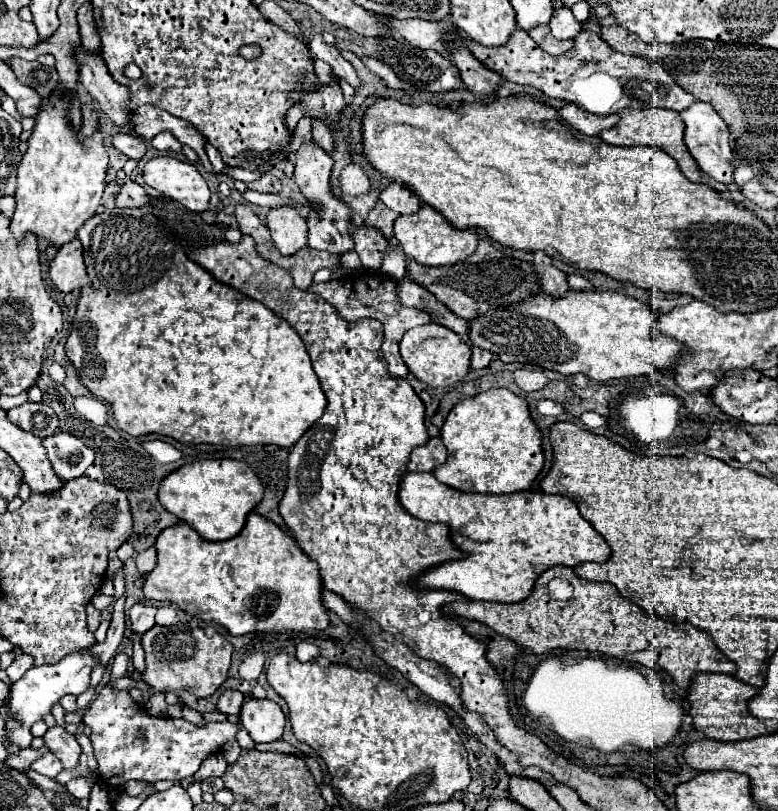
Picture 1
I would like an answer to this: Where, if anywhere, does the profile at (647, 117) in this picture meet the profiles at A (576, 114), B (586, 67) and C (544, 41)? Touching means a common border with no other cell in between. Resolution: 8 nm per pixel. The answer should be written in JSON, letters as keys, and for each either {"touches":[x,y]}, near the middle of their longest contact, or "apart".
{"A":{"touches":[611,126]},"B":{"touches":[649,108]},"C":"apart"}

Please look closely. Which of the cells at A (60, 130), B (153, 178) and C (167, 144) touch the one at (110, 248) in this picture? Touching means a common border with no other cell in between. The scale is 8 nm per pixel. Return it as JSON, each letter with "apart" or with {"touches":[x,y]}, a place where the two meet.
{"A":{"touches":[83,223]},"B":"apart","C":"apart"}

